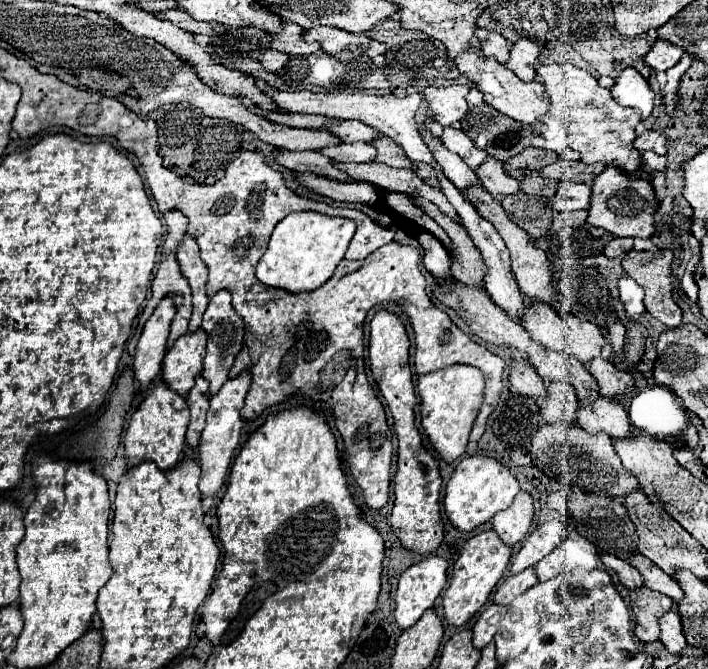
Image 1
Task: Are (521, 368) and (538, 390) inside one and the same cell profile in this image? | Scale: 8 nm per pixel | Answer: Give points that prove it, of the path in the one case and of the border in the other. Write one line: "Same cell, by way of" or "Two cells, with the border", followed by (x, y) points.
Same cell, by way of (528, 371)

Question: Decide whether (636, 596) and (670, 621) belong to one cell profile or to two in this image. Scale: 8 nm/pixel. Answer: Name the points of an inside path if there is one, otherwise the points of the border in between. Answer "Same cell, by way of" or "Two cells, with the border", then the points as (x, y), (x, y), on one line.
Two cells, with the border (659, 640), (659, 616), (662, 616), (663, 612), (671, 611), (674, 607), (676, 607)

